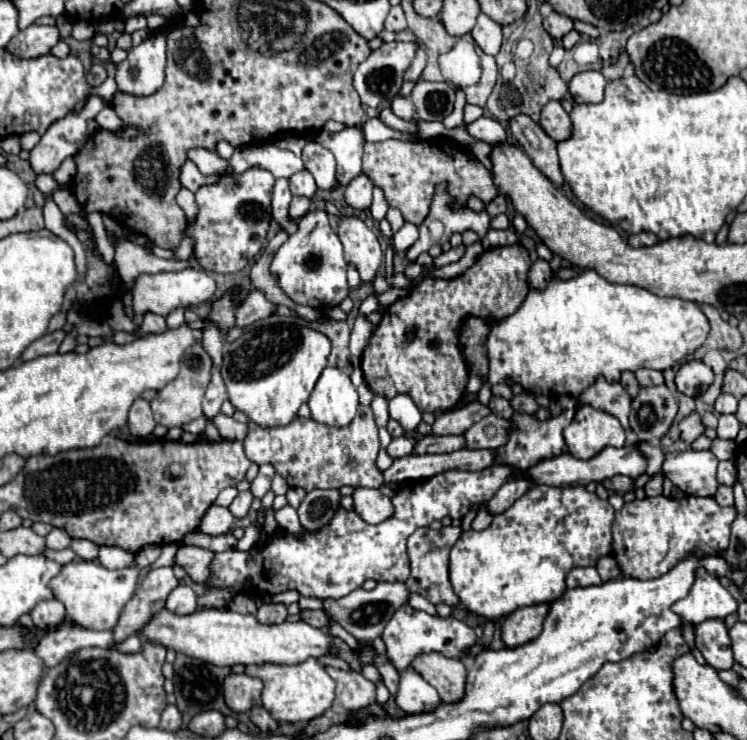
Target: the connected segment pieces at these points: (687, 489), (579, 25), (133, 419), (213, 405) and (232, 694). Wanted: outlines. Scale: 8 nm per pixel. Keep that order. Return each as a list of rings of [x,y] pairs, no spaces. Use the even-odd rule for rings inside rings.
[[[687,450],[675,458],[667,458],[663,474],[689,496],[713,496],[717,490],[717,456],[709,450]]]
[[[575,20],[575,30],[577,30],[583,38],[595,40],[595,38],[599,36],[599,30],[597,30],[595,26],[591,26],[591,24],[587,24],[587,22],[581,22],[581,20]]]
[[[137,398],[131,406],[131,412],[129,412],[129,430],[133,436],[139,436],[139,438],[145,438],[153,432],[155,428],[155,420],[153,420],[153,412],[151,412],[151,406],[147,400],[143,398]]]
[[[213,368],[211,372],[211,382],[207,386],[207,392],[205,392],[205,398],[203,398],[203,414],[207,418],[215,418],[221,410],[221,404],[227,400],[227,390],[225,390],[225,384],[221,380],[221,374],[219,374],[219,368]]]
[[[229,674],[223,682],[225,704],[237,714],[249,712],[253,706],[259,706],[261,690],[263,690],[263,682],[247,674]]]

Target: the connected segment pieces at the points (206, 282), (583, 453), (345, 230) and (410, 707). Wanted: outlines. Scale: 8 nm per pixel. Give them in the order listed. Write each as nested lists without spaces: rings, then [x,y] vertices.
[[[185,268],[179,272],[159,272],[159,274],[141,274],[131,286],[131,300],[133,300],[133,322],[139,324],[143,322],[143,316],[147,312],[167,316],[173,308],[183,306],[197,306],[203,302],[209,302],[215,294],[215,280],[203,272],[203,270],[193,270]]]
[[[583,404],[565,430],[565,442],[575,458],[589,460],[605,446],[621,448],[625,444],[625,430],[615,416]]]
[[[343,218],[339,222],[339,240],[345,248],[345,260],[355,264],[361,280],[371,282],[383,262],[377,236],[359,218]]]
[[[407,668],[401,672],[399,694],[395,696],[395,702],[407,714],[423,714],[435,710],[441,704],[441,698],[421,674],[417,674],[413,668]]]

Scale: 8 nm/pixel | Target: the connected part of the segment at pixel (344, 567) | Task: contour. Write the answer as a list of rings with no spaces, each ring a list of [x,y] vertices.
[[[489,466],[487,470],[479,472],[463,472],[463,470],[447,470],[443,474],[437,474],[427,480],[417,480],[413,484],[405,484],[399,488],[399,492],[393,496],[395,514],[393,518],[381,522],[381,524],[367,524],[363,522],[355,512],[347,512],[343,508],[337,510],[331,524],[321,528],[319,532],[303,532],[303,538],[297,540],[291,534],[275,536],[269,544],[261,546],[257,552],[217,552],[213,560],[213,576],[209,578],[207,586],[223,586],[231,588],[233,592],[249,592],[249,594],[279,594],[287,590],[297,590],[301,596],[313,596],[313,598],[343,598],[349,592],[363,586],[365,580],[373,578],[377,582],[405,582],[409,578],[409,558],[407,558],[407,538],[421,526],[429,526],[433,520],[441,520],[445,516],[449,518],[463,518],[471,504],[475,502],[487,502],[493,498],[493,494],[509,482],[509,478],[519,478],[525,474],[517,474],[509,466]]]

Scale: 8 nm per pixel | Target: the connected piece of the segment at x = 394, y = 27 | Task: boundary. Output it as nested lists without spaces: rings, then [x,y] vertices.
[[[393,6],[387,20],[385,20],[385,30],[389,32],[401,32],[407,28],[407,20],[405,20],[405,14],[403,14],[403,8],[401,6]]]

